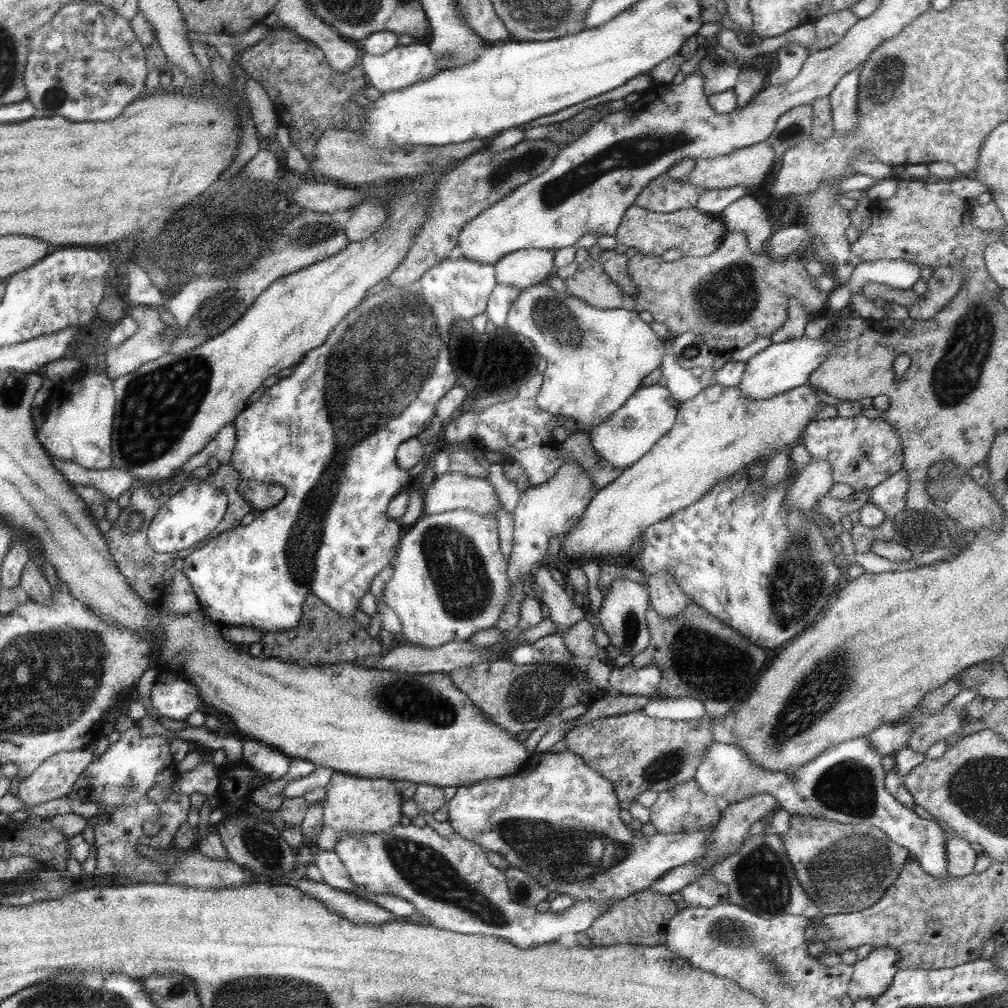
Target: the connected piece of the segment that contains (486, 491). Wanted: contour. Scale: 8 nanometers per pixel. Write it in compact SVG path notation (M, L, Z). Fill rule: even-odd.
M459 472L435 475L423 493L423 515L465 509L477 512L479 516L494 516L500 508L499 499L489 481Z

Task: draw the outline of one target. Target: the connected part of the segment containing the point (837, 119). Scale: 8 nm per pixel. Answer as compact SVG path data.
M859 67L843 75L826 97L831 108L832 129L837 134L850 134L857 126L857 105Z

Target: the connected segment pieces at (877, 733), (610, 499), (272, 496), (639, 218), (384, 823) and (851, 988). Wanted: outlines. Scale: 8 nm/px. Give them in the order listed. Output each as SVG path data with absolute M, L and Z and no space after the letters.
M887 723L878 726L875 730L870 730L865 738L870 747L885 756L905 748L911 733L912 728L907 723Z
M713 383L701 389L692 399L677 404L674 423L655 441L655 444L631 466L624 468L610 484L591 497L580 521L561 539L559 551L565 559L583 556L617 556L623 552L639 532L674 512L693 504L711 490L720 480L733 476L759 460L768 460L774 452L792 451L803 429L818 418L821 401L813 389L805 384L765 400L746 399L735 387L727 388Z
M243 480L237 485L237 492L250 504L255 513L273 508L284 495L284 488L277 484L265 484Z
M635 204L626 208L614 232L617 244L633 248L643 255L660 256L665 250L679 250L681 256L702 257L711 254L724 239L726 232L715 215L701 214L695 207L671 213L655 213Z
M334 772L323 790L326 793L321 807L322 827L317 835L317 843L313 845L318 850L331 851L337 841L347 833L353 835L385 833L392 826L399 824L402 800L396 794L394 781L383 778L367 779Z
M872 948L863 959L852 964L845 995L852 1002L879 996L899 970L898 952L890 948Z

